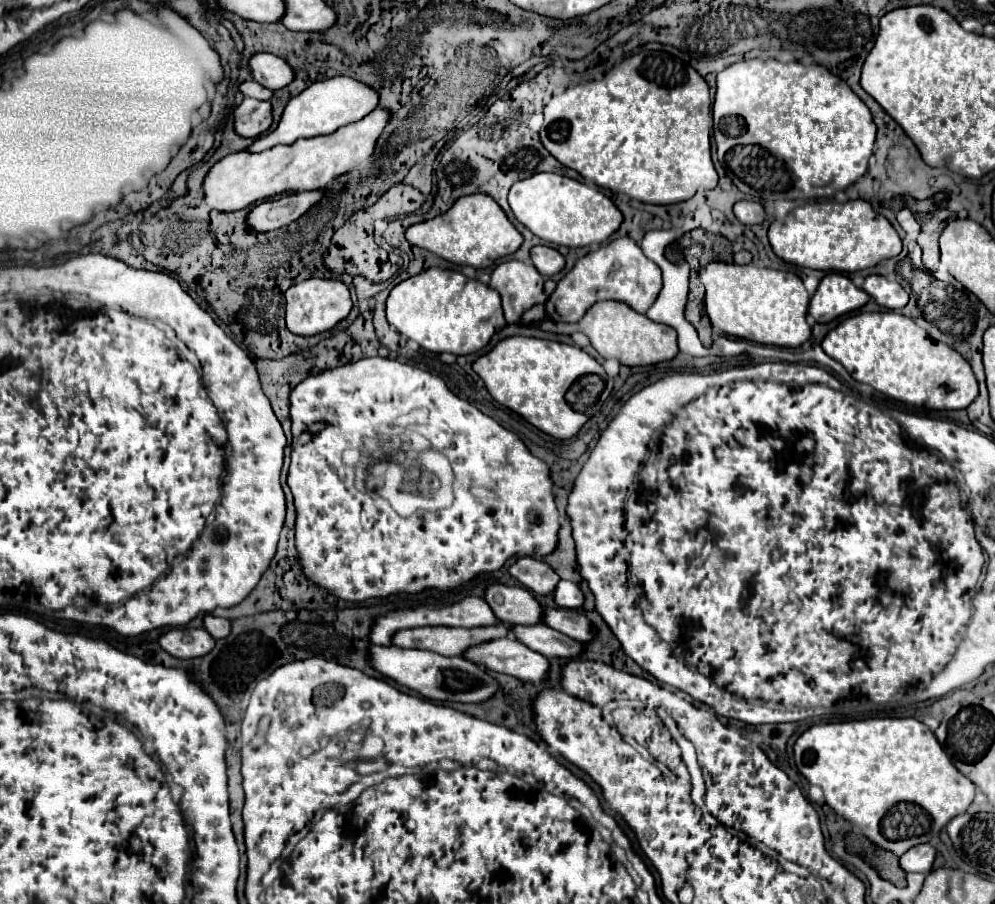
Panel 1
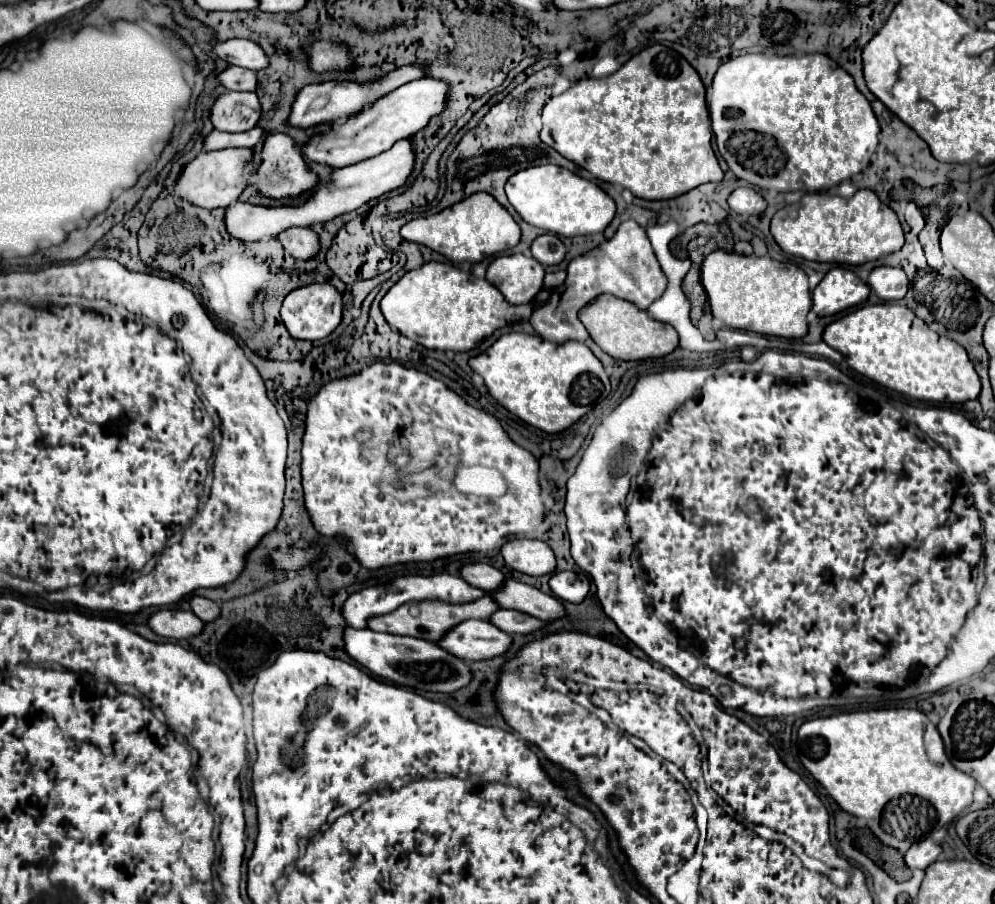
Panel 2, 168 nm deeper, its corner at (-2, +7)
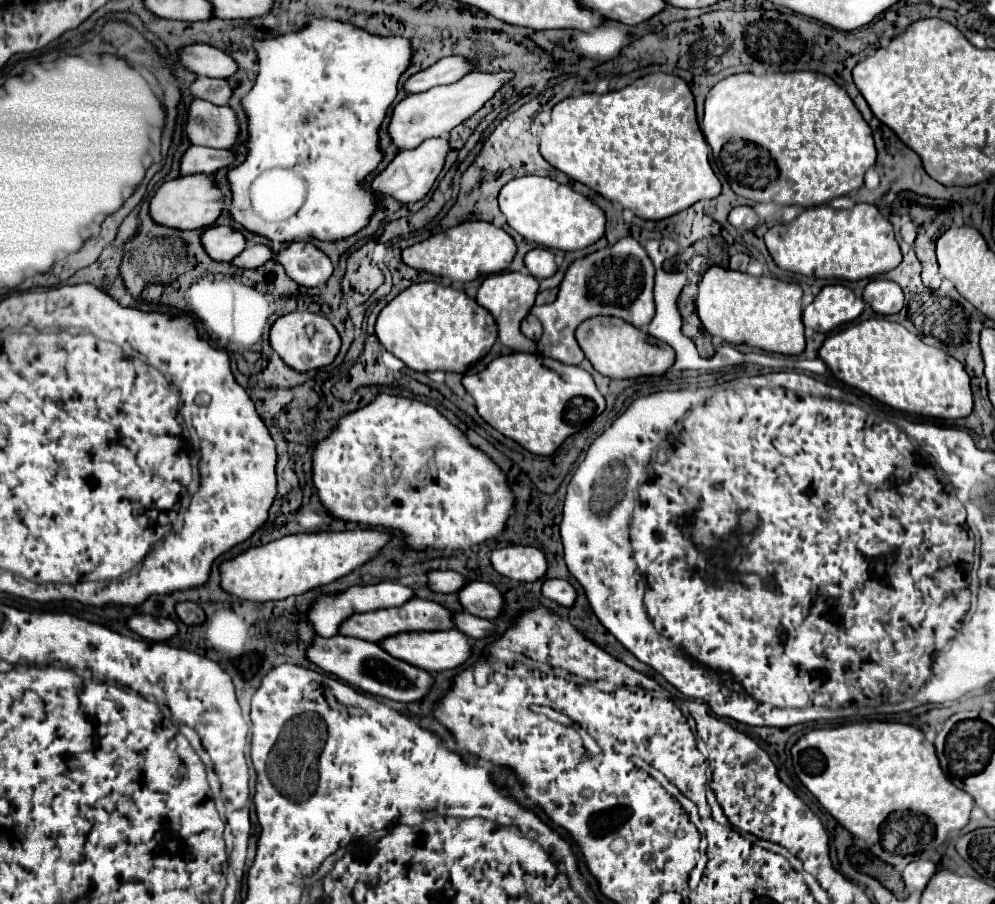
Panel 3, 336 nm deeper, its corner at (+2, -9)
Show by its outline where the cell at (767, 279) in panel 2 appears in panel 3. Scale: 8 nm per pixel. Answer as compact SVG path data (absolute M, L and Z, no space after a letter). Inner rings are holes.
M711 266L699 284L697 314L711 336L719 336L729 344L747 344L765 352L797 356L805 350L801 298L803 290L797 284Z

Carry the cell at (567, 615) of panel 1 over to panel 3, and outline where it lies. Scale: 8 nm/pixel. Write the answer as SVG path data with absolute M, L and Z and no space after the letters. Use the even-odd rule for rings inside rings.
M471 580L469 584L465 584L465 588L461 588L461 592L457 592L457 596L459 596L463 610L479 618L493 620L503 610L501 592L493 584L487 584L487 582Z

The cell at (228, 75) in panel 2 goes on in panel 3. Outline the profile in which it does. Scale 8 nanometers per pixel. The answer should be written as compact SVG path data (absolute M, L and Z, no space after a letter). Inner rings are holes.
M197 78L189 86L191 94L201 100L209 100L217 106L227 106L231 98L231 88L227 80L217 80L217 78Z

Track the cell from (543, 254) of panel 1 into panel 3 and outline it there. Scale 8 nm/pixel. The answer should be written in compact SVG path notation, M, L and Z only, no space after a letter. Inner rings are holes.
M537 248L527 252L525 256L525 268L531 276L535 276L537 280L543 278L551 278L557 272L557 264L555 264L555 256L545 250L545 248Z

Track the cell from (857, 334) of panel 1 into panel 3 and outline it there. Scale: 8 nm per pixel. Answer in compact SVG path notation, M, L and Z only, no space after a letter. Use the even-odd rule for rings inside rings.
M869 318L843 328L823 342L819 356L841 382L891 408L943 420L967 418L973 412L973 394L965 368L943 350L923 344L899 322Z

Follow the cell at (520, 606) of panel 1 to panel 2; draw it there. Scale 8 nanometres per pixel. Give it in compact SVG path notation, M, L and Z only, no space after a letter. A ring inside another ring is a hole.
M469 564L469 566L463 566L461 576L469 584L481 588L487 594L497 592L505 584L505 580L507 580L501 570L497 570L497 568L489 566L489 564Z

